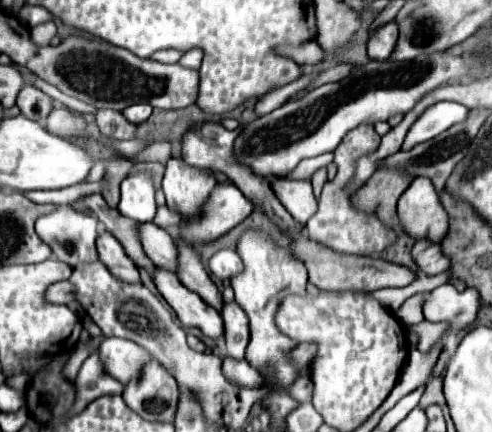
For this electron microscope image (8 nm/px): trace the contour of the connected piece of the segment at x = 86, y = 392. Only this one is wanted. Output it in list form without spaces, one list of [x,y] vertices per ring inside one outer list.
[[[92,353],[80,367],[78,377],[74,381],[76,385],[76,399],[72,405],[72,413],[80,413],[88,403],[102,395],[120,395],[124,385],[104,373],[102,363],[98,359],[98,353]]]

